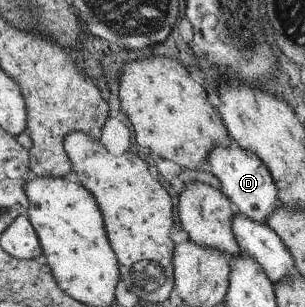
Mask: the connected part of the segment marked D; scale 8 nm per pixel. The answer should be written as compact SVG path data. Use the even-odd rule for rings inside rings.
M231 140L229 146L215 146L207 156L207 164L209 173L219 181L221 194L237 206L237 214L249 218L251 222L265 224L267 216L271 216L271 212L277 208L278 197L277 188L263 162L255 154L241 150Z

